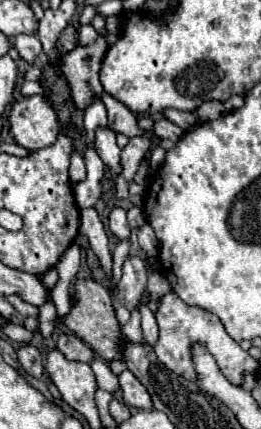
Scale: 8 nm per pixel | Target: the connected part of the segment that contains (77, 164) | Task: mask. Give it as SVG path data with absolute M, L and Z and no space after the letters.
M73 153L73 155L71 155L69 177L71 177L71 183L85 181L85 161L83 161L83 157L81 157L79 153Z

